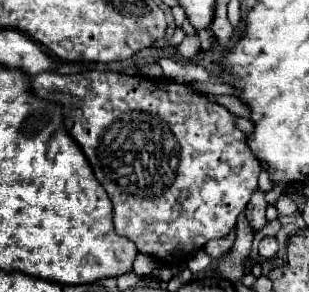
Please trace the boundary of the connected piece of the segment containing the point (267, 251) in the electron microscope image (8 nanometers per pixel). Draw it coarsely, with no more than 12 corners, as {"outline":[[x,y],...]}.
{"outline":[[274,237],[260,241],[260,255],[272,257],[278,251]]}

